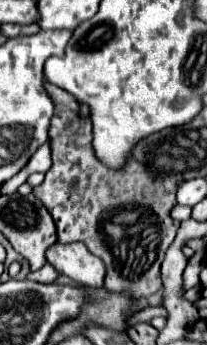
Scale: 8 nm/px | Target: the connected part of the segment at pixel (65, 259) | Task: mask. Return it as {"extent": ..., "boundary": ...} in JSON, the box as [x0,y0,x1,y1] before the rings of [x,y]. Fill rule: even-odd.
{"extent":[46,243,106,287],"boundary":[[[54,243],[48,253],[46,259],[52,263],[52,267],[74,279],[76,283],[84,285],[84,287],[102,287],[104,285],[104,275],[106,275],[106,267],[102,263],[102,259],[98,259],[96,255],[92,255],[84,243]]]}

